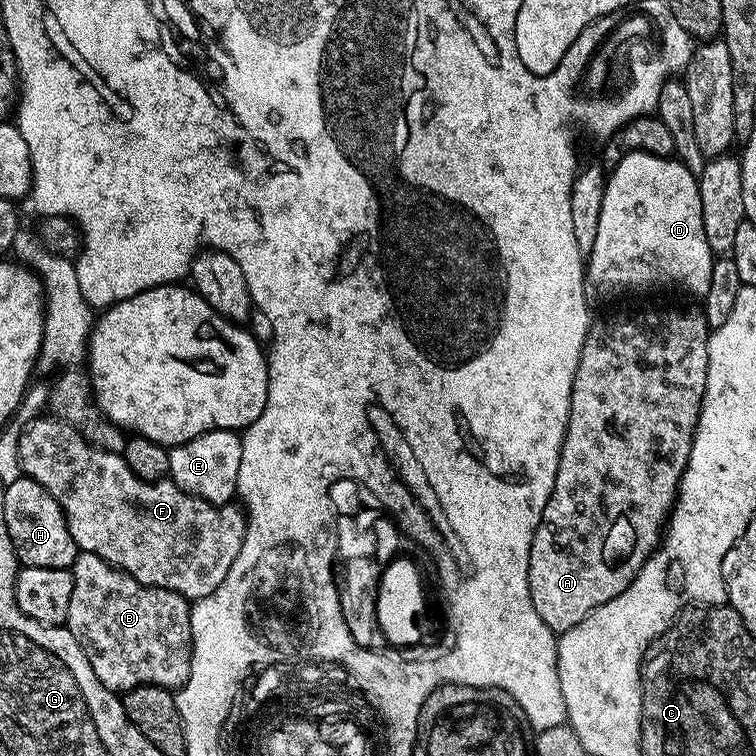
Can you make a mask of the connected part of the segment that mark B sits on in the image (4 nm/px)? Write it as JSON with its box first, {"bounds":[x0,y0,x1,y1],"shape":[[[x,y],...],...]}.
{"bounds":[66,552,194,694],"shape":[[[80,552],[70,569],[74,578],[74,591],[70,593],[70,610],[66,626],[70,634],[84,647],[98,682],[111,692],[123,694],[143,684],[178,690],[188,681],[192,661],[192,633],[194,621],[190,602],[182,594],[165,588],[146,586],[130,574],[108,564],[98,554]]]}

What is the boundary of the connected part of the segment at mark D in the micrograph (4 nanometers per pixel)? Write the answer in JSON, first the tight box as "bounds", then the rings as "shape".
{"bounds":[586,151,713,298],"shape":[[[625,151],[604,181],[598,235],[594,237],[594,246],[586,253],[587,287],[593,293],[601,292],[604,296],[611,292],[681,288],[696,298],[703,298],[706,290],[710,290],[713,259],[710,242],[706,242],[706,226],[702,226],[702,194],[697,173],[686,170],[684,163],[672,156]]]}

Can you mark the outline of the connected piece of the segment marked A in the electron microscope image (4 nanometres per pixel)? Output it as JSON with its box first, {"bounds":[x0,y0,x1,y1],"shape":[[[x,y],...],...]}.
{"bounds":[528,308,710,634],"shape":[[[672,308],[669,312],[644,312],[641,316],[628,316],[625,320],[612,320],[609,324],[593,323],[586,334],[586,342],[582,346],[582,354],[578,358],[578,370],[574,374],[572,393],[570,394],[570,414],[566,434],[560,451],[558,474],[554,478],[554,490],[546,502],[540,515],[538,526],[534,530],[534,542],[530,542],[530,562],[528,563],[528,581],[530,596],[538,616],[550,630],[563,634],[586,614],[598,610],[610,598],[618,598],[630,582],[642,570],[644,563],[652,557],[652,553],[660,546],[666,531],[669,516],[676,502],[676,494],[680,490],[680,479],[688,465],[692,453],[692,439],[696,433],[696,423],[700,417],[700,407],[704,401],[706,390],[706,370],[708,369],[708,337],[710,329],[703,311],[679,312]]]}

